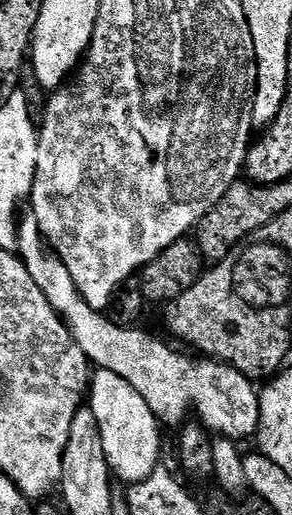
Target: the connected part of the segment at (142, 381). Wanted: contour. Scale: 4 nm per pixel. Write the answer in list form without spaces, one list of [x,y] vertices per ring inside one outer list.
[[[32,213],[20,220],[16,254],[25,262],[27,273],[35,277],[35,285],[39,285],[53,310],[64,320],[73,340],[79,349],[83,349],[90,364],[123,377],[123,381],[127,381],[127,385],[131,385],[131,389],[147,401],[151,413],[155,413],[166,428],[180,428],[190,418],[189,410],[194,407],[197,410],[196,418],[214,436],[234,441],[242,441],[248,435],[249,438],[256,436],[261,416],[261,396],[254,380],[209,357],[188,359],[172,351],[163,340],[133,327],[119,327],[112,318],[86,305],[77,292],[77,286],[71,281],[71,275],[47,246]]]

